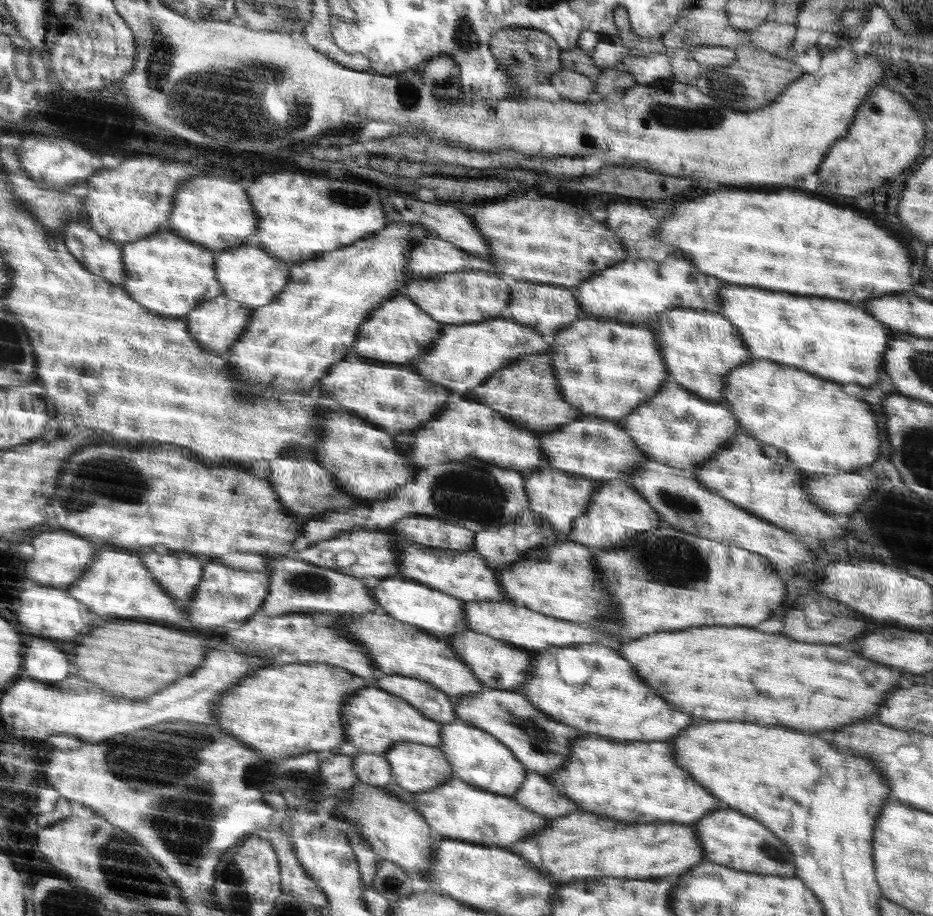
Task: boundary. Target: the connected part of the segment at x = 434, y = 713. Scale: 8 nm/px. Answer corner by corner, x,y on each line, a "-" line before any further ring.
380,674
373,686
404,698
410,706
420,710
426,718
442,723
451,723
456,720
454,699
445,691
421,679
402,674

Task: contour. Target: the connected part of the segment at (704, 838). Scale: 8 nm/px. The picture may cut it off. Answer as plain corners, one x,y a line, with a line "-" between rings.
722,807
690,824
701,839
706,861
755,874
796,877
797,864
793,852
769,827
741,811

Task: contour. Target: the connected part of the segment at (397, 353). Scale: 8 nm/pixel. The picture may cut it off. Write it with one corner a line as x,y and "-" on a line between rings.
402,292
382,301
370,316
361,324
357,340
353,342
356,354
382,363
408,366
422,353
431,349
433,340
441,333
442,323
409,299

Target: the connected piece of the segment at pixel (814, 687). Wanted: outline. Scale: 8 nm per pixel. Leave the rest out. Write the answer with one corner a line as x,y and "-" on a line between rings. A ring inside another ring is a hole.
714,625
702,630
650,634
646,638
631,639
632,642
626,640
626,644
619,648
619,654
638,666
638,678
648,686
654,686
654,690
658,690
666,702
678,710
686,710
686,714
706,720
746,720
748,716
748,722
758,722
762,726
828,730
842,724
860,722
864,716
874,714
882,704
882,698
898,688
900,670
864,660
852,650
842,646
794,642
786,636
764,634
752,628
-
838,672
848,672
850,680
838,680

